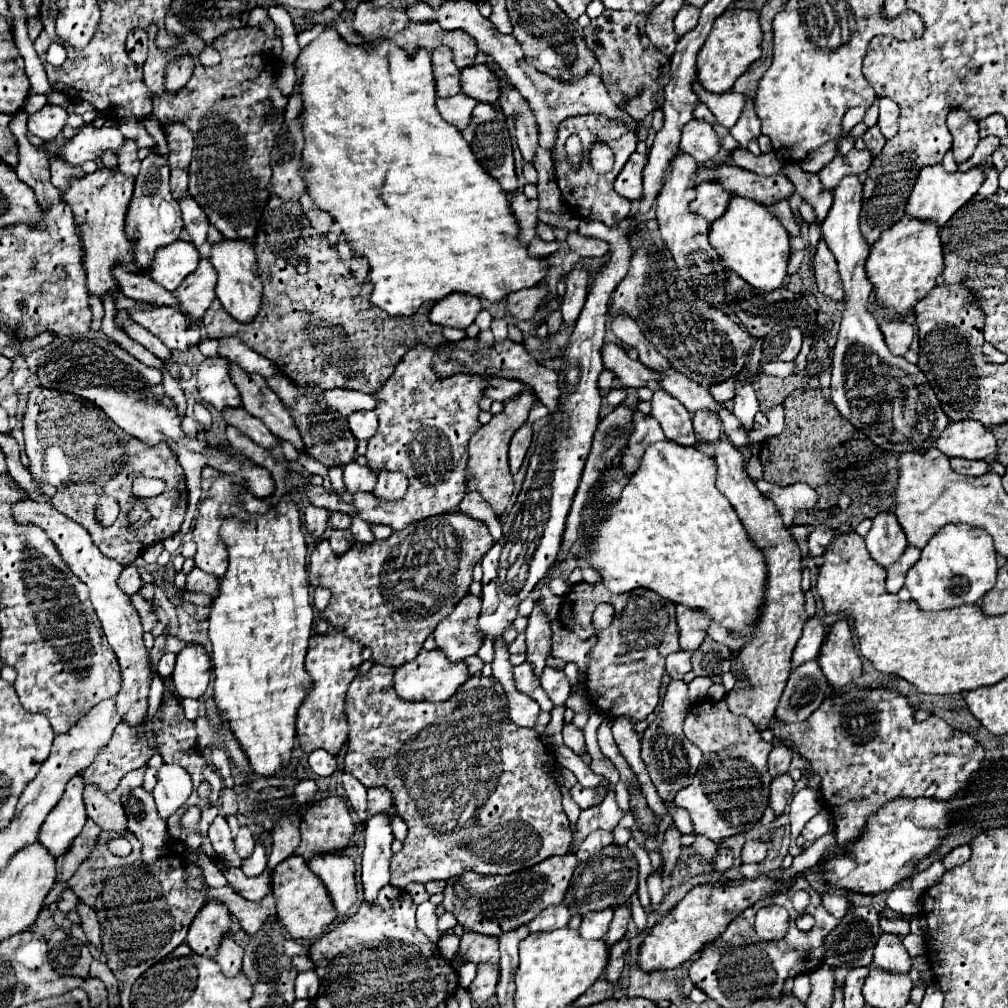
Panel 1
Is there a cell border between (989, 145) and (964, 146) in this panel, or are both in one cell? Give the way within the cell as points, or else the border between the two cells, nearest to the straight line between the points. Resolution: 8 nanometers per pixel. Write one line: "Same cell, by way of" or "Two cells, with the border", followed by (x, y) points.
Two cells, with the border (958, 165), (966, 161), (966, 159), (969, 159), (974, 154), (974, 151), (976, 150), (976, 147), (978, 146), (979, 140), (981, 138)

